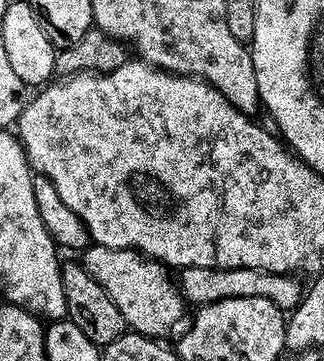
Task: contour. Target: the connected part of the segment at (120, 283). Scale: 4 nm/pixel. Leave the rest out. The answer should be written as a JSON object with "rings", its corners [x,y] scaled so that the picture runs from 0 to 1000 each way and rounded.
{"rings":[[[278,673],[262,687],[244,726],[330,803],[330,825],[355,837],[367,870],[380,870],[389,900],[407,917],[469,931],[509,936],[509,928],[556,892],[574,884],[577,845],[559,820],[559,801],[522,762],[525,745],[466,720],[457,709],[414,698],[407,687],[346,687],[315,676]]]}

